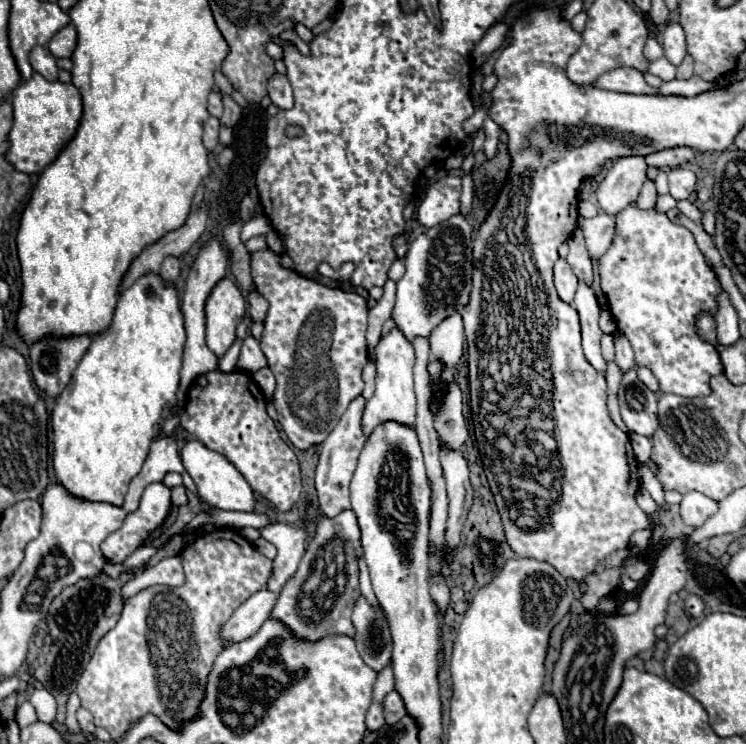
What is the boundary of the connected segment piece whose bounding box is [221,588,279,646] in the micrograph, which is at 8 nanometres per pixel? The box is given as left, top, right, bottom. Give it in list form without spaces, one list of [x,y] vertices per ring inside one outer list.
[[[267,588],[255,592],[251,598],[247,598],[233,612],[229,622],[221,630],[221,638],[225,640],[225,646],[253,636],[261,628],[261,624],[271,616],[271,608],[275,606],[277,598],[279,598],[279,594],[271,592]]]

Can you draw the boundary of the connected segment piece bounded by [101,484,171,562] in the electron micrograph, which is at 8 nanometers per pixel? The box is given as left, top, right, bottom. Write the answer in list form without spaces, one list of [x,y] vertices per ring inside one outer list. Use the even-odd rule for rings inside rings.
[[[149,484],[141,496],[141,504],[135,512],[129,512],[123,526],[113,532],[103,544],[103,556],[109,562],[121,562],[135,552],[145,538],[161,526],[171,508],[171,490],[165,484]]]

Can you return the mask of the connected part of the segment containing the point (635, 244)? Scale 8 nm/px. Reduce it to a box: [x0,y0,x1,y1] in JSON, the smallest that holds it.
[599,206,723,398]

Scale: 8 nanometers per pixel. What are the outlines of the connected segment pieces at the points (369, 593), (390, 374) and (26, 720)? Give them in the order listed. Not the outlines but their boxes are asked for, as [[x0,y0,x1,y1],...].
[[358,557,381,609],[363,328,417,436],[15,702,37,728]]

